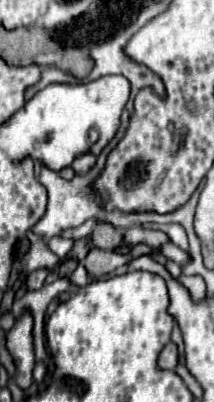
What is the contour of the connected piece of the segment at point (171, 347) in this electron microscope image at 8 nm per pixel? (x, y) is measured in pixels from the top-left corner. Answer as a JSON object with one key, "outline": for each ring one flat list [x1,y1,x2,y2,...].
{"outline":[[168,342,164,346,164,350,160,352,160,368,164,370,174,370,178,364,178,346,174,342]]}

